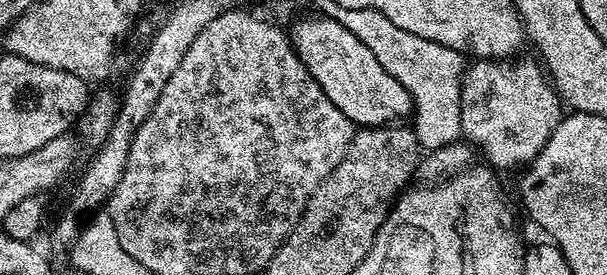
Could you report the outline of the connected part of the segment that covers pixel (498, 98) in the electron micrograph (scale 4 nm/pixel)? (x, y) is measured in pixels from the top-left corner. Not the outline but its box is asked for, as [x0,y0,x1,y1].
[461,59,562,170]

